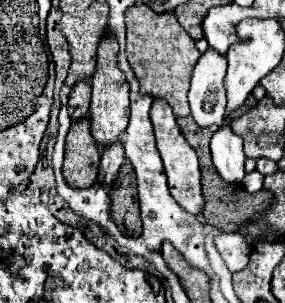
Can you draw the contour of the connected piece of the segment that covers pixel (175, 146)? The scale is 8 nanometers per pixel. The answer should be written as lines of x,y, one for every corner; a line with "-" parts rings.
162,97
154,99
152,109
150,109
150,119
152,119
154,131
156,131
156,143
158,143
158,151
162,155
162,161
164,161
170,193
182,209
198,215
204,207
204,195
202,195
202,187
200,187
200,167
198,167
196,151
184,139
182,131
176,125
176,117
172,113
172,107
168,107
168,103

